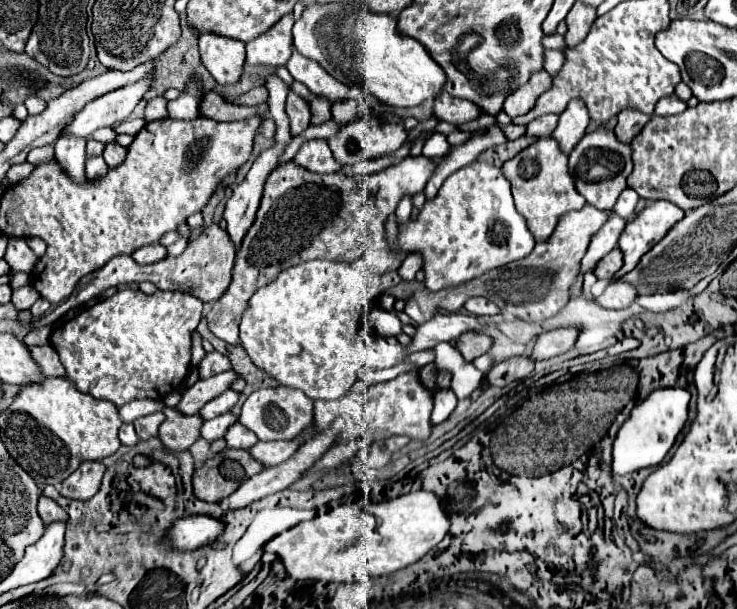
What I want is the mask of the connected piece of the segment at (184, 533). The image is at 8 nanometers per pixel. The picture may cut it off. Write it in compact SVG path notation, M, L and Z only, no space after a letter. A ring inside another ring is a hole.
M186 516L174 522L168 542L178 550L196 550L212 544L222 530L224 524L210 516Z

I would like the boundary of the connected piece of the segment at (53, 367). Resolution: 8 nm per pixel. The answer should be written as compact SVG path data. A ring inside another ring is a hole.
M50 344L34 346L34 348L30 348L30 352L32 352L34 360L40 364L44 376L62 376L62 378L66 378L66 370L60 364L60 358L58 358L56 350Z

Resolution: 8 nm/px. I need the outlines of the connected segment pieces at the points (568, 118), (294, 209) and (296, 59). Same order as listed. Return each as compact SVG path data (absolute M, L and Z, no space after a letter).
M574 98L568 108L560 114L560 122L552 134L552 138L560 144L562 152L572 152L572 148L580 142L580 138L586 134L586 126L590 122L586 104L578 98Z
M406 156L402 162L370 176L314 174L292 162L276 168L266 180L256 220L238 248L232 284L222 298L204 310L210 332L226 344L238 344L238 324L250 296L290 266L314 258L352 262L362 258L368 248L382 252L386 218L396 210L402 196L424 190L434 166L434 160L424 156Z
M293 50L286 68L296 82L302 82L310 90L312 96L326 98L332 104L348 98L348 86L344 86L342 82L336 82L326 70L322 70L322 66L304 58L296 50Z

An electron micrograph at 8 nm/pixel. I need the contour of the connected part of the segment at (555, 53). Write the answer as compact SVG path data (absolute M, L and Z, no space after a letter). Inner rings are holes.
M548 50L546 54L544 54L544 68L546 68L546 72L550 72L550 74L558 74L558 70L562 68L562 64L564 64L564 54L562 54L564 50Z

